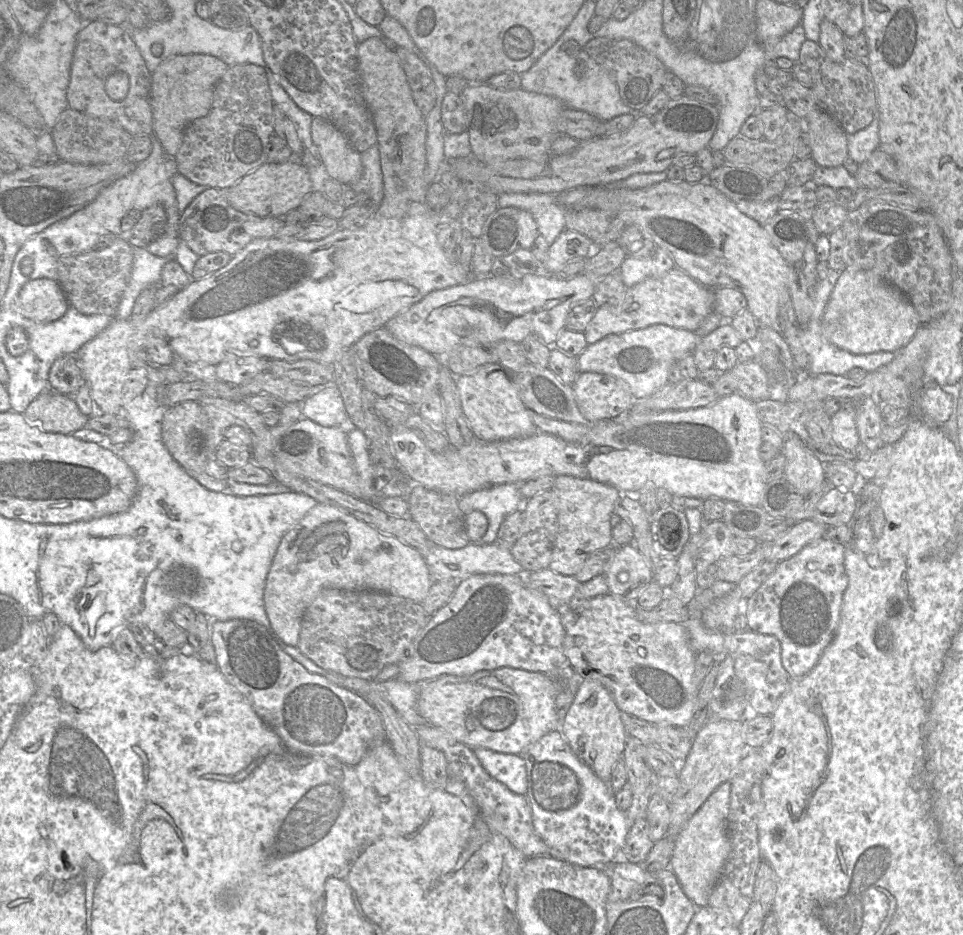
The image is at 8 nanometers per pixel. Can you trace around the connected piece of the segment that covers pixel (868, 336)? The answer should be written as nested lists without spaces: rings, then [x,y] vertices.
[[[846,268],[841,272],[822,317],[824,337],[852,354],[901,350],[921,325],[919,316],[903,292],[871,270]]]

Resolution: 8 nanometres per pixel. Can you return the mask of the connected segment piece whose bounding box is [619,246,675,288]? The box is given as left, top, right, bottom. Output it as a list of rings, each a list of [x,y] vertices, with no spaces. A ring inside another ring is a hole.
[[[657,247],[652,256],[647,258],[626,257],[619,270],[626,287],[632,287],[648,277],[661,276],[675,267],[671,255]]]

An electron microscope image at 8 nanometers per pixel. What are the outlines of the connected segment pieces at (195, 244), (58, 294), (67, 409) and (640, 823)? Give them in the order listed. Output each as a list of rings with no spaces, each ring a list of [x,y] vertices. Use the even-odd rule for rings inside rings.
[[[207,188],[186,207],[179,220],[179,240],[185,241],[198,256],[211,252],[235,255],[257,238],[272,238],[284,226],[283,217],[259,217],[234,209],[228,202],[227,189]]]
[[[47,278],[27,282],[19,292],[18,304],[25,317],[39,323],[60,319],[69,307],[69,301],[60,284]]]
[[[51,389],[36,397],[22,415],[45,432],[70,435],[86,427],[89,419],[79,410],[72,396]]]
[[[640,817],[630,823],[624,845],[614,861],[642,864],[654,845],[648,835],[647,819],[646,817]]]

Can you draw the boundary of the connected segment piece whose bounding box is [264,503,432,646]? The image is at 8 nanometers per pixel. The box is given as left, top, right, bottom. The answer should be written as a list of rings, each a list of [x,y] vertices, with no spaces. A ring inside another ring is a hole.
[[[317,503],[282,537],[267,575],[264,605],[271,629],[283,642],[297,646],[302,616],[308,606],[324,589],[345,591],[372,590],[400,596],[422,603],[432,586],[432,577],[423,555],[395,537],[379,532],[374,527],[339,508]]]

